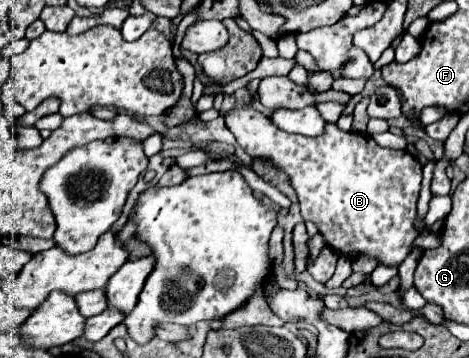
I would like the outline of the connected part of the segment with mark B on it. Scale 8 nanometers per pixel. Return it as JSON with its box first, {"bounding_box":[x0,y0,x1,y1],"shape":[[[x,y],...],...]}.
{"bounding_box":[226,108,422,266],"shape":[[[254,108],[230,110],[226,116],[226,126],[236,136],[236,142],[246,150],[246,154],[254,160],[264,160],[274,168],[288,174],[292,188],[298,194],[300,210],[304,220],[316,224],[320,234],[336,254],[344,254],[348,258],[370,256],[376,258],[378,264],[384,266],[400,266],[400,262],[412,252],[416,238],[420,236],[416,228],[418,220],[418,194],[422,182],[422,164],[406,150],[390,150],[378,146],[370,136],[358,132],[344,132],[338,124],[326,124],[324,136],[302,136],[288,134],[272,124],[272,120],[260,114]]]}

